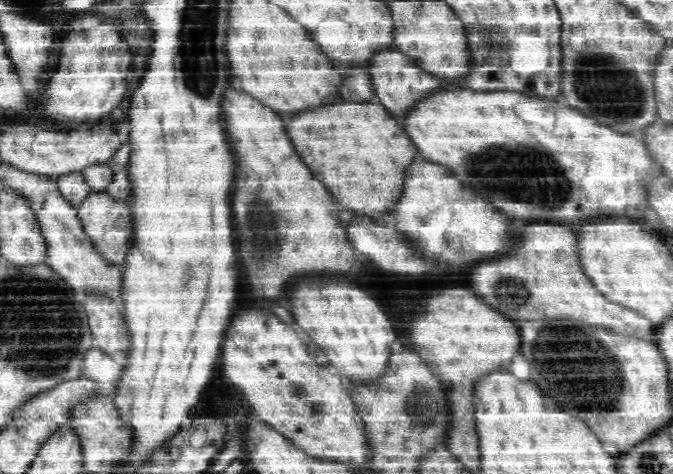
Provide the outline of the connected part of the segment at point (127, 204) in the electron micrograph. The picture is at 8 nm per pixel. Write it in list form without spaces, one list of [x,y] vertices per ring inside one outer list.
[[[106,190],[94,191],[78,208],[80,218],[84,223],[86,232],[98,245],[98,249],[115,263],[125,262],[130,250],[137,241],[137,217],[134,214],[134,204],[131,201],[115,198]]]

